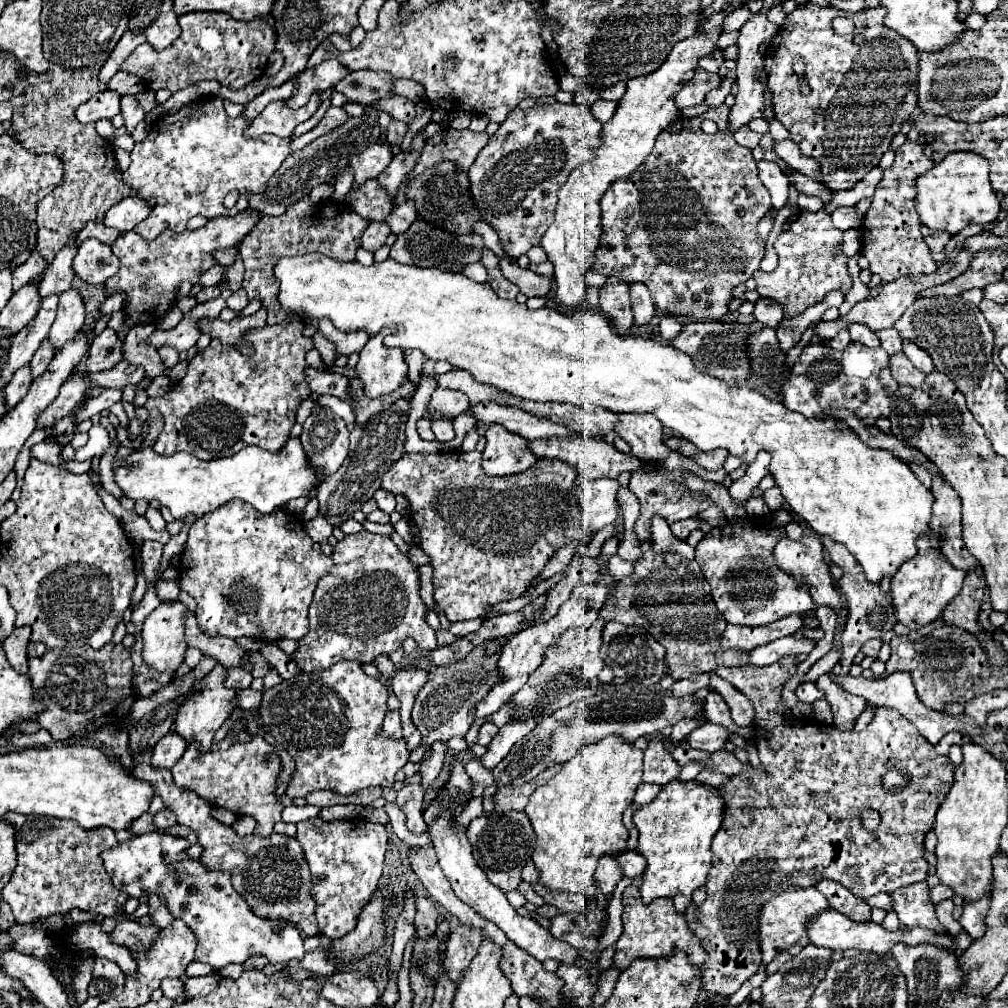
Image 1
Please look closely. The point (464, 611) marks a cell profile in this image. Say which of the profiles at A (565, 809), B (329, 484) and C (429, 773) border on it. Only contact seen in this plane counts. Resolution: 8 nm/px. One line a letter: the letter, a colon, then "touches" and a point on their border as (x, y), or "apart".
A: apart
B: touches (389, 468)
C: apart

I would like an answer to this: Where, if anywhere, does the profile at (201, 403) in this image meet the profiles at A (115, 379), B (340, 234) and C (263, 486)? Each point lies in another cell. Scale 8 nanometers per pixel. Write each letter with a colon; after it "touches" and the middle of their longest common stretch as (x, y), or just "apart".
A: apart
B: touches (276, 323)
C: touches (218, 458)

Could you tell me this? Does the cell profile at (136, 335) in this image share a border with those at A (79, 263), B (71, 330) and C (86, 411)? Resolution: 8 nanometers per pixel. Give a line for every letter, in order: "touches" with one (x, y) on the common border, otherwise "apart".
A: apart
B: apart
C: apart

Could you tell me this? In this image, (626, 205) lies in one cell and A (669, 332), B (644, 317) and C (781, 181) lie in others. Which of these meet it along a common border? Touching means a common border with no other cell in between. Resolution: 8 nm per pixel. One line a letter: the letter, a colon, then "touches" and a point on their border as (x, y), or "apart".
A: touches (671, 315)
B: touches (649, 293)
C: touches (763, 184)

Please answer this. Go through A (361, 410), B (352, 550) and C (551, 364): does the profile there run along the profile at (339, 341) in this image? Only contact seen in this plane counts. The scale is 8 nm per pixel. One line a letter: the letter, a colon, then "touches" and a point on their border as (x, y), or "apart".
A: apart
B: apart
C: touches (338, 327)

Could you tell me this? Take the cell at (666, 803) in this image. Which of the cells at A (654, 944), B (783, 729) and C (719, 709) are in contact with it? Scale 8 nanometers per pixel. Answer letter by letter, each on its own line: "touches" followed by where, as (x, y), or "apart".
A: touches (657, 898)
B: touches (715, 832)
C: apart

